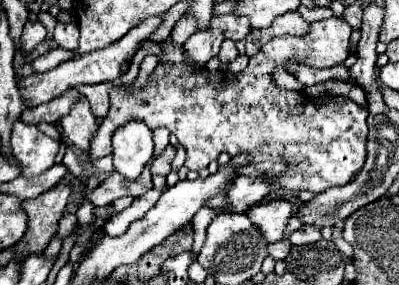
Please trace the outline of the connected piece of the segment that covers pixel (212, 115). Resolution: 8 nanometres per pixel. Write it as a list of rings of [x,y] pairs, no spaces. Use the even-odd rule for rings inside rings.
[[[332,16],[332,18],[328,18],[328,20],[320,20],[320,22],[314,22],[314,24],[310,24],[310,32],[306,34],[306,36],[280,36],[280,38],[272,38],[270,42],[266,42],[262,48],[260,48],[260,52],[258,54],[254,54],[252,58],[250,58],[250,62],[248,62],[248,66],[246,66],[246,70],[244,72],[238,72],[238,74],[234,74],[234,72],[222,72],[222,70],[208,70],[208,68],[192,68],[188,62],[186,62],[186,58],[184,58],[184,50],[182,50],[182,46],[176,46],[170,38],[168,40],[164,40],[164,42],[160,42],[158,46],[160,46],[160,56],[158,56],[158,60],[164,64],[164,76],[156,76],[156,78],[152,78],[152,76],[148,76],[148,80],[146,80],[146,86],[144,88],[138,88],[138,90],[134,90],[132,88],[132,84],[134,82],[130,82],[130,84],[120,84],[120,86],[112,86],[110,88],[110,102],[112,102],[112,106],[110,106],[110,112],[108,112],[108,116],[102,120],[102,124],[98,126],[98,132],[96,132],[96,136],[92,138],[92,142],[90,142],[90,150],[88,150],[88,156],[86,156],[86,160],[88,162],[92,162],[92,160],[98,160],[98,158],[102,158],[102,156],[108,156],[110,152],[112,152],[112,134],[116,132],[116,128],[120,128],[120,126],[124,126],[124,122],[130,122],[130,120],[140,120],[140,122],[144,122],[148,128],[160,128],[160,126],[164,126],[164,128],[168,128],[176,138],[178,138],[178,142],[184,146],[184,150],[186,150],[186,162],[184,162],[184,166],[188,168],[188,170],[202,170],[202,168],[206,168],[212,160],[216,160],[222,152],[226,152],[230,158],[234,158],[234,156],[238,156],[238,154],[248,154],[248,164],[246,166],[242,166],[238,172],[240,174],[244,174],[244,176],[260,176],[260,174],[276,174],[276,186],[272,186],[272,190],[270,190],[270,194],[276,194],[276,198],[278,198],[278,190],[290,190],[290,192],[294,192],[294,190],[308,190],[308,192],[320,192],[320,190],[326,190],[326,188],[330,188],[330,186],[344,186],[344,184],[348,184],[350,180],[352,180],[352,176],[364,166],[364,162],[366,162],[366,140],[368,140],[368,124],[366,124],[366,118],[368,118],[368,112],[366,112],[366,108],[362,108],[362,106],[358,106],[356,102],[352,102],[350,98],[310,98],[310,96],[306,96],[306,94],[302,94],[302,92],[298,92],[298,90],[284,90],[284,88],[280,88],[276,82],[274,82],[274,72],[278,70],[278,68],[286,68],[286,64],[288,62],[298,62],[298,64],[306,64],[306,66],[312,66],[312,68],[330,68],[330,66],[336,66],[336,64],[342,64],[346,58],[348,58],[348,42],[350,42],[350,34],[352,34],[352,28],[342,20],[342,18],[336,18],[336,16]]]

